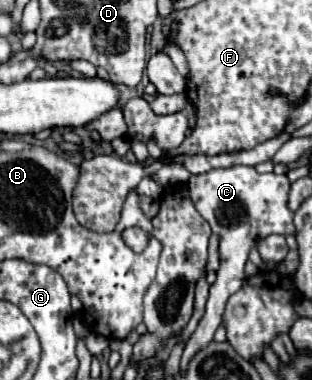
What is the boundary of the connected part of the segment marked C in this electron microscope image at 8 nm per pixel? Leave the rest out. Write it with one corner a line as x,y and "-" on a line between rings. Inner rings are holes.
233,166
225,170
209,170
199,176
191,176
187,182
189,196
197,208
197,212
209,222
211,230
221,236
219,244
219,254
221,254
221,268
217,270
217,282
209,290
205,314
189,338
181,364
189,362
201,346
207,346
213,340
213,334
217,326
223,320
223,312
227,306
229,296
241,290
245,282
245,272
243,266
247,262
249,250
265,236
269,234
295,234
293,228
293,212
287,208
287,192
289,192
289,180
285,174
259,174
251,166

